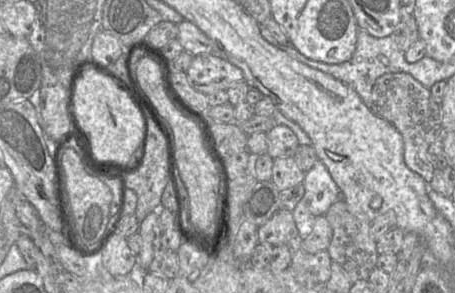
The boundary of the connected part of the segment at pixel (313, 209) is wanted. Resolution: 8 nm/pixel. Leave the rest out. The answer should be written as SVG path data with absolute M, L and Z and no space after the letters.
M317 159L305 173L305 192L292 215L299 234L304 238L313 229L316 218L325 215L329 207L341 197L341 191L325 164Z

